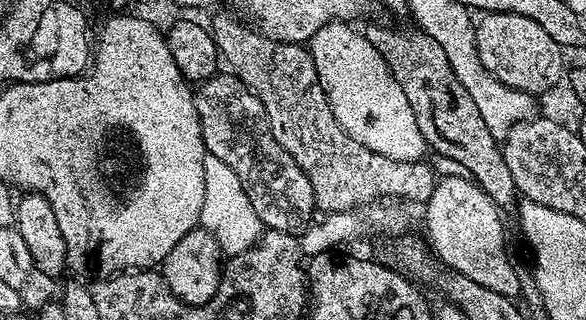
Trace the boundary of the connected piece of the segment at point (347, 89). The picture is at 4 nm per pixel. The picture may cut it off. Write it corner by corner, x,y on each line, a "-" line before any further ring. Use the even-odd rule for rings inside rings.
346,22
320,26
308,41
320,86
330,103
336,122
360,146
396,158
400,162
423,159
428,152
424,134
416,126
416,114
408,106
408,98
391,74
389,66
379,54
369,35
360,33

